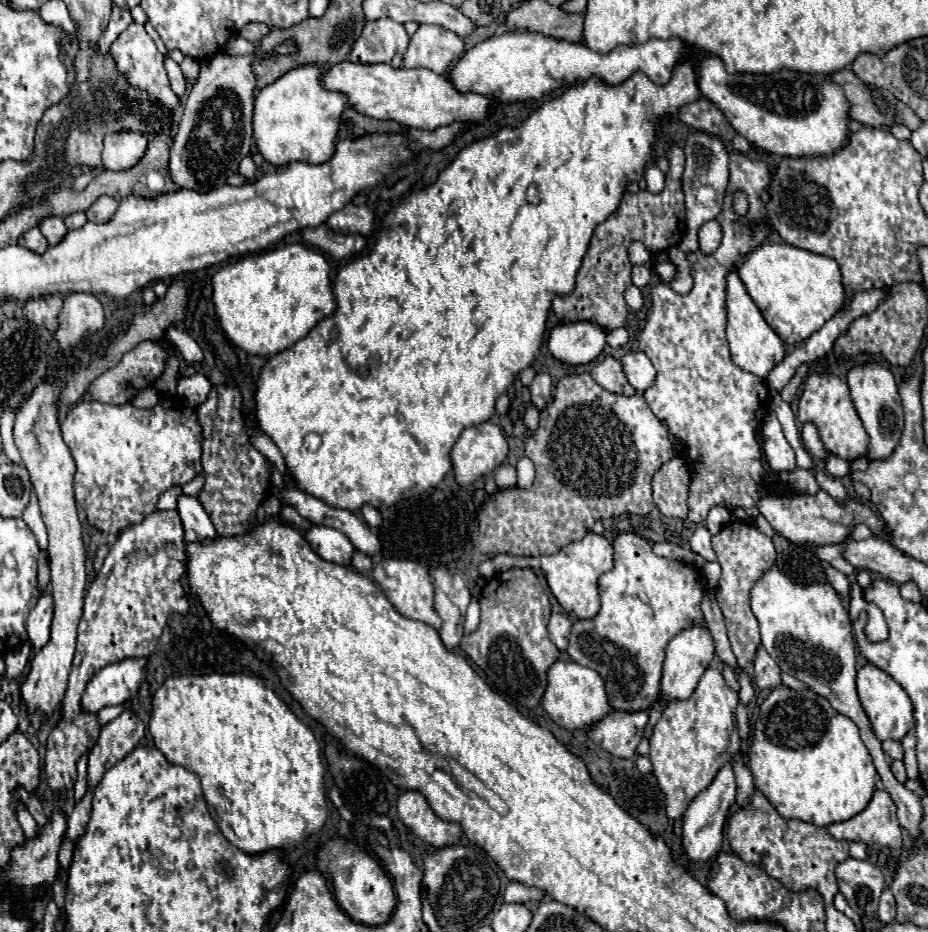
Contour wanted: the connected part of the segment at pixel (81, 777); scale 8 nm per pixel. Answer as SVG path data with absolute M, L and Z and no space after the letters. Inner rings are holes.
M88 753L83 754L80 757L80 761L77 763L77 774L76 785L74 785L74 799L82 799L82 795L86 793L88 789L87 785L87 763L88 763Z

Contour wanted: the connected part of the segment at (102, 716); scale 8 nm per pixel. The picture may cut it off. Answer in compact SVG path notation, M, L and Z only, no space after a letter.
M130 701L124 703L124 705L118 705L118 707L104 707L104 709L100 709L100 713L98 713L98 725L102 727L102 725L110 723L110 721L116 719L124 709L130 709Z

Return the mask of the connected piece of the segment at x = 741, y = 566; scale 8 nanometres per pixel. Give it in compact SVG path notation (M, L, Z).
M736 521L726 525L718 535L712 537L712 547L716 551L718 563L722 565L722 575L716 587L716 601L724 613L724 623L728 629L728 639L732 645L732 651L738 659L738 667L746 667L754 659L754 651L760 645L760 633L758 633L758 621L750 611L748 605L748 593L754 585L754 581L764 573L764 569L770 569L776 561L776 551L772 545L772 539L762 535L756 527Z

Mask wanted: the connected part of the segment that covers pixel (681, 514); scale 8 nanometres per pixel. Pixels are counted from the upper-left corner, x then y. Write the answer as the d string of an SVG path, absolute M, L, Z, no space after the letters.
M680 457L670 459L656 471L652 479L652 489L654 489L654 503L662 515L678 519L686 517L688 481L690 481L690 467Z

